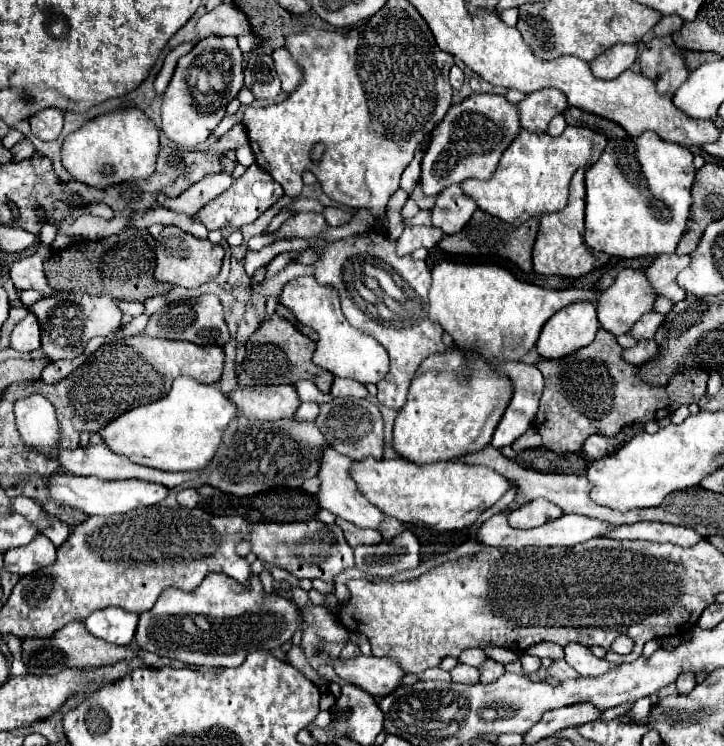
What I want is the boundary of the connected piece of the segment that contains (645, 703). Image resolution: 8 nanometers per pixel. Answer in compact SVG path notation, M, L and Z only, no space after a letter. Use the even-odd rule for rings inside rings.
M645 698L645 700L637 700L637 704L633 704L625 716L629 716L629 720L637 720L637 722L645 722L649 718L649 710L651 710L651 700Z

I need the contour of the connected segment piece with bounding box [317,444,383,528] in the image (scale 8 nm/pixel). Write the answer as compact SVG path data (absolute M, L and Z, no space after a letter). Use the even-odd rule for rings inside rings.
M325 444L321 448L321 462L319 462L319 472L317 472L317 478L319 478L319 492L317 492L317 500L323 508L327 508L331 514L335 516L341 516L343 520L349 520L361 528L377 528L379 522L383 520L383 514L379 512L379 508L375 504L371 504L357 488L355 480L351 478L351 466L353 466L353 458L345 456L345 454L339 454L333 450L333 446Z

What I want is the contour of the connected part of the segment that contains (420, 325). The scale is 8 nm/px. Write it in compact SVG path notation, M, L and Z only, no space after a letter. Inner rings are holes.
M299 212L285 220L277 232L269 236L255 236L247 242L249 250L261 250L267 244L277 240L303 238L309 242L309 248L319 254L319 260L313 264L315 280L323 286L331 286L339 292L343 314L349 318L349 324L377 338L391 358L389 374L377 382L377 400L393 410L399 410L405 404L407 388L419 368L419 364L431 354L443 354L447 346L441 336L443 330L439 324L427 320L427 292L431 286L431 270L425 260L413 260L411 256L397 254L397 240L385 236L377 228L355 234L351 238L329 242L323 236L327 222L323 214L317 212ZM375 292L383 292L385 300L377 300Z

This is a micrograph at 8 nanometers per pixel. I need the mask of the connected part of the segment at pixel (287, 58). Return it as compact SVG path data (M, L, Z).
M279 48L279 50L273 52L273 62L275 62L275 70L277 70L279 78L281 78L283 90L287 94L295 92L297 86L301 84L301 80L303 80L301 66L293 60L293 56L285 48Z

